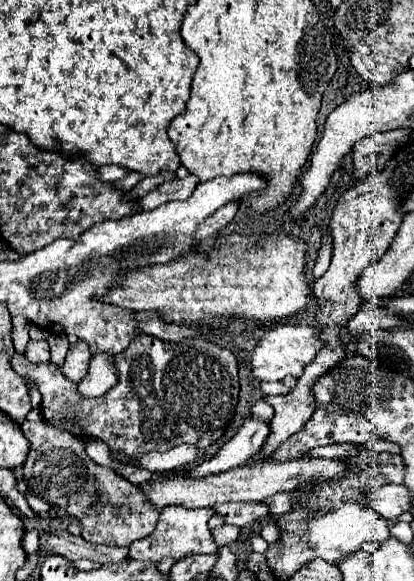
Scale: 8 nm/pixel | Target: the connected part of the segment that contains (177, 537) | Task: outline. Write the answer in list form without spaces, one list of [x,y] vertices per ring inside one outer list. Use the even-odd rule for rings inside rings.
[[[181,506],[163,508],[161,516],[157,520],[157,528],[153,530],[153,534],[147,536],[147,538],[143,538],[143,540],[133,542],[131,548],[129,548],[129,558],[149,560],[149,562],[161,562],[163,558],[181,560],[187,554],[193,554],[193,550],[197,554],[213,554],[213,552],[217,552],[219,548],[213,542],[211,530],[207,526],[207,522],[209,522],[211,516],[213,516],[211,508],[197,508],[197,510],[189,510],[189,508],[181,508]],[[159,524],[161,524],[161,528],[159,528]]]

